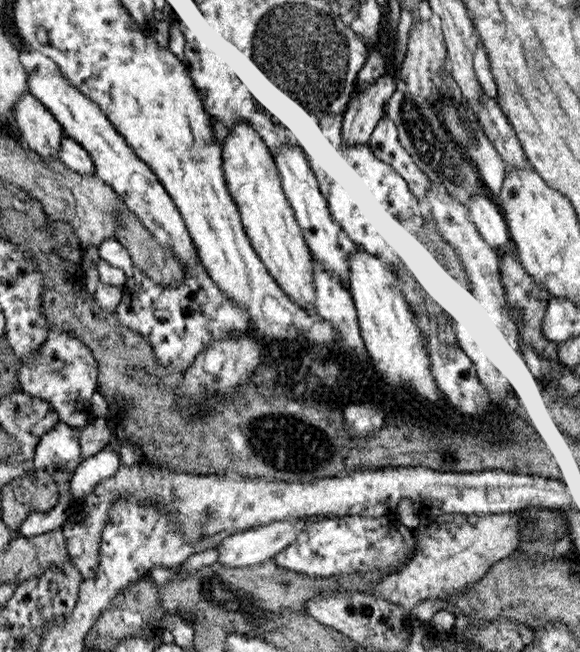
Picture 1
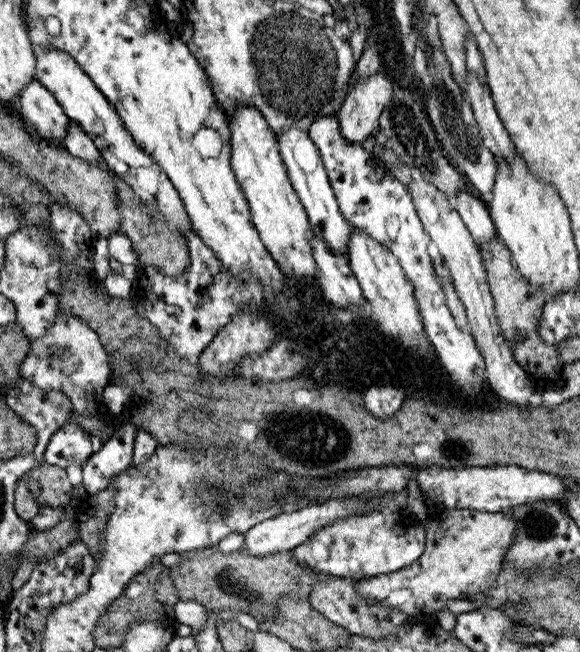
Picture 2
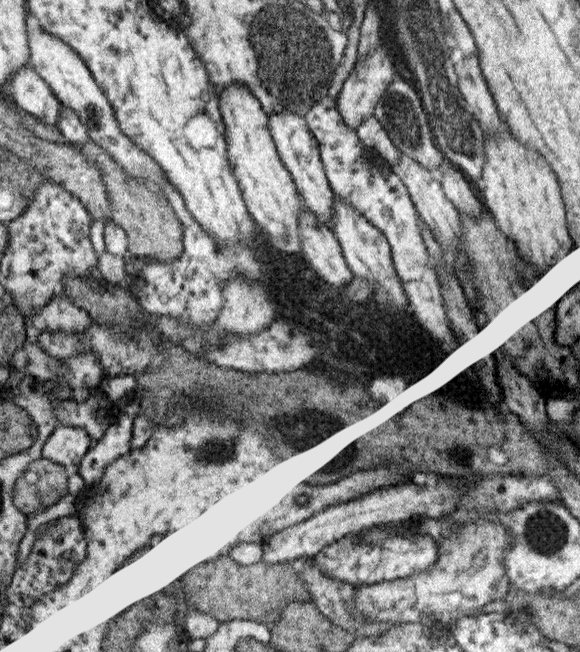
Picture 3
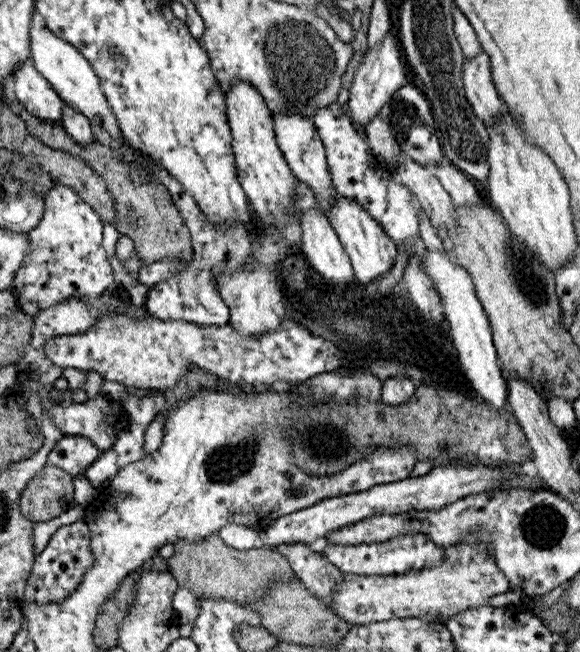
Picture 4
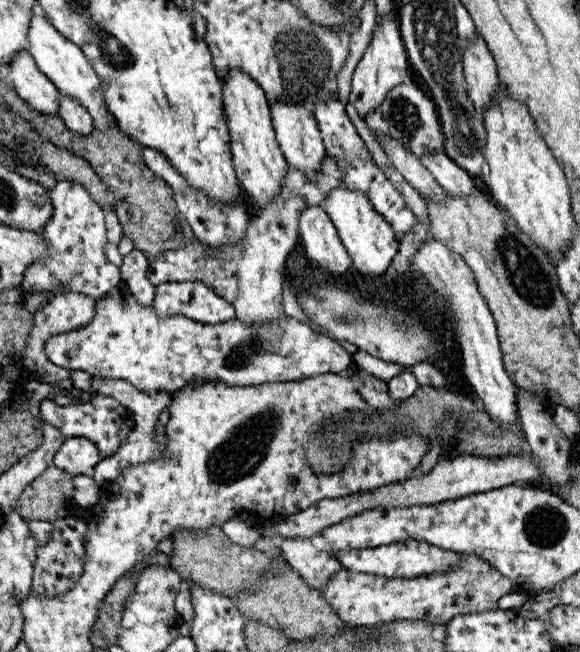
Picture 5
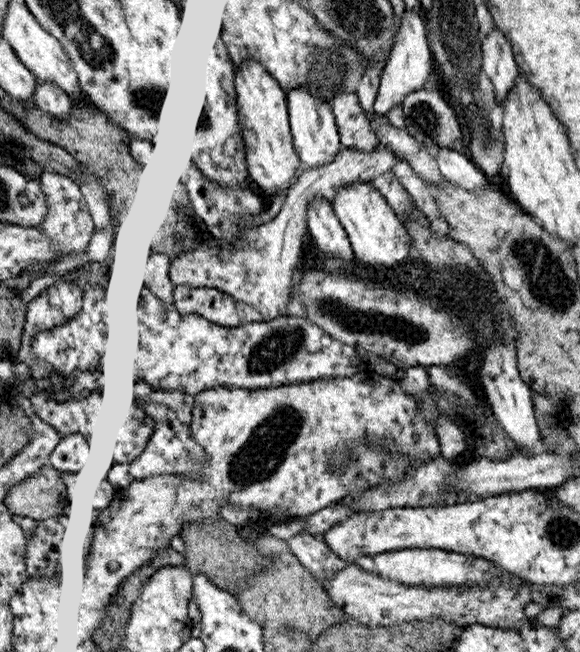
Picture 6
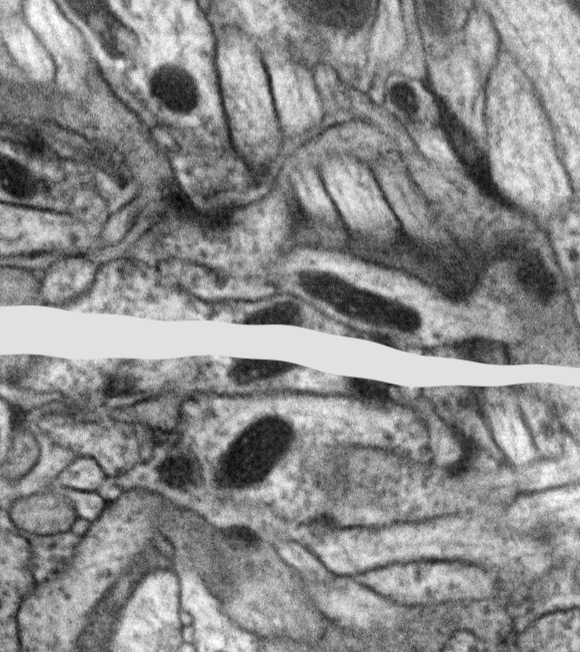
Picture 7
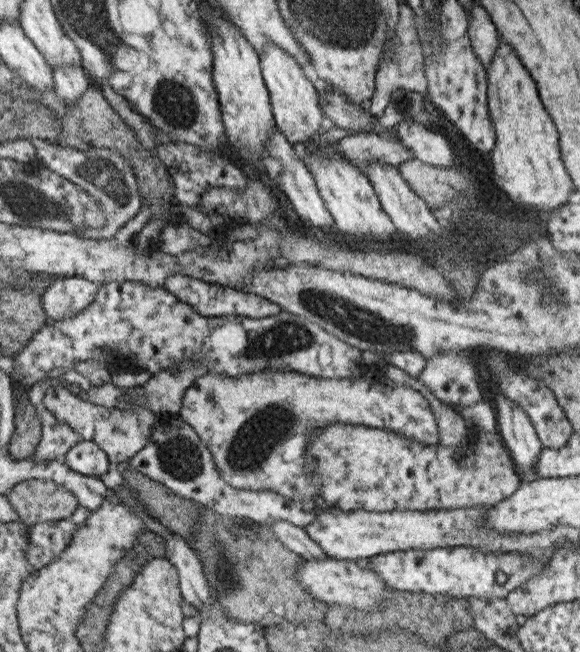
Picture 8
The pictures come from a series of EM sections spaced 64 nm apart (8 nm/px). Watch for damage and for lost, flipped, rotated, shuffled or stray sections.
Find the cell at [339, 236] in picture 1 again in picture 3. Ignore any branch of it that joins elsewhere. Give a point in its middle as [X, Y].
[299, 152]

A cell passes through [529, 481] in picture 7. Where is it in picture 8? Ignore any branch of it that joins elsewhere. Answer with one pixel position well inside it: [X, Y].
[578, 458]

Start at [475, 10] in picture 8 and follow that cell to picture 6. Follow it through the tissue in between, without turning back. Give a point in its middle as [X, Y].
[499, 65]

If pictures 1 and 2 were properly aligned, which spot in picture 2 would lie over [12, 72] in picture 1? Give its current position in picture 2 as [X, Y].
[21, 65]

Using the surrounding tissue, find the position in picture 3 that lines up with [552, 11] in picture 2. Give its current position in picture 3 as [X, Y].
[546, 3]

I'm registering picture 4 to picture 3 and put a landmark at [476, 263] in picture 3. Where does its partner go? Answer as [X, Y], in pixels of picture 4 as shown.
[483, 273]

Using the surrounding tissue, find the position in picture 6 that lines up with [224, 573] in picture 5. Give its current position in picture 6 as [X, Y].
[234, 576]

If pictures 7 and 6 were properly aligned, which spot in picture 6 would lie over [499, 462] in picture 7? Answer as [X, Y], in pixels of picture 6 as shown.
[511, 453]

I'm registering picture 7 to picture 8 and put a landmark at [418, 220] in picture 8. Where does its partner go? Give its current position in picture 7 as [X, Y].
[419, 211]

